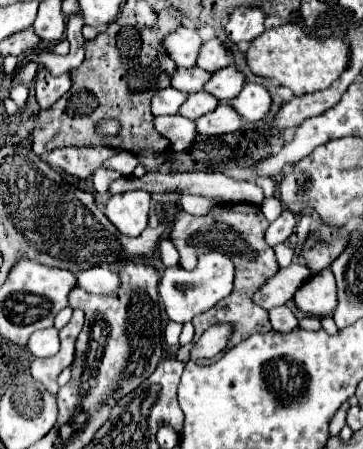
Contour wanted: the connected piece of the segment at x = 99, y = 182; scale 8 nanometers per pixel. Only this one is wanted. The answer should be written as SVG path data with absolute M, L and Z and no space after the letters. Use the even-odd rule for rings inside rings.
M100 167L100 169L92 175L92 183L94 183L94 189L96 189L98 193L106 193L108 183L110 183L110 181L114 181L114 179L120 179L120 177L122 177L122 173Z

